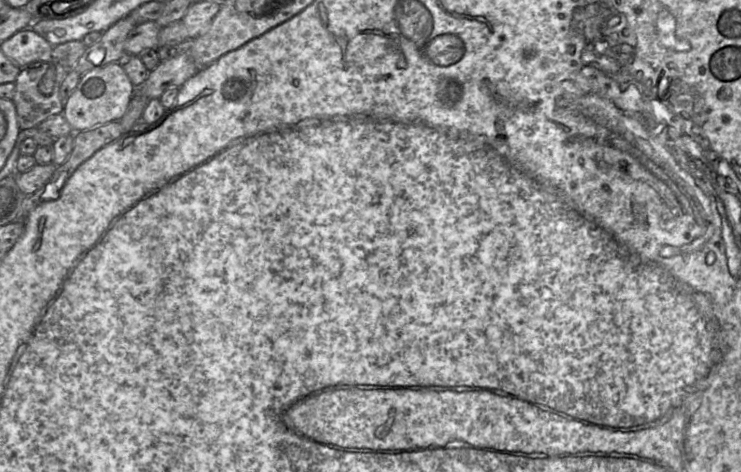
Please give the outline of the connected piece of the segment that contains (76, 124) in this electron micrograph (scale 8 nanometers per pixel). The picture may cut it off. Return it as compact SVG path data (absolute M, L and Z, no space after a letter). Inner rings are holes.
M113 62L83 74L64 105L63 115L74 132L81 132L110 122L119 122L126 113L137 88L124 70L122 62Z

